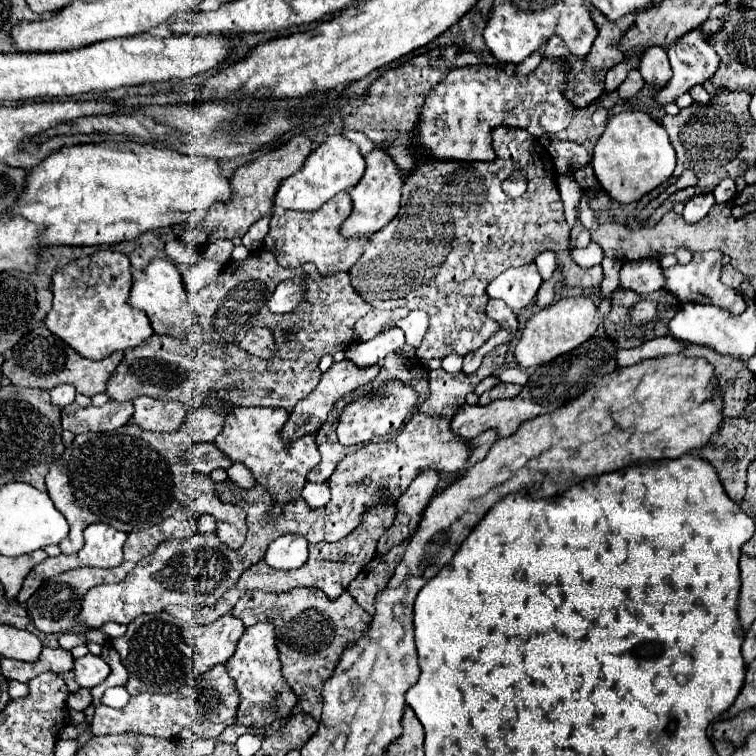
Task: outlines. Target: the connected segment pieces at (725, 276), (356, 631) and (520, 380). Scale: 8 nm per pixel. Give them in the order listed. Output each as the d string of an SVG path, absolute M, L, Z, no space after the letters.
M730 264L728 266L722 266L722 272L720 272L720 280L728 286L728 288L734 288L734 290L738 290L740 288L740 284L744 282L744 280L748 280L744 274L740 274L738 270L734 270Z
M294 588L280 594L266 594L258 590L246 592L236 602L236 612L232 608L232 614L236 614L246 628L266 620L274 624L282 674L300 698L300 710L312 714L318 722L322 716L322 684L332 676L340 654L364 636L364 630L368 630L368 622L372 620L372 616L350 598L347 590L332 600L316 588Z
M508 368L508 370L502 372L502 376L500 376L499 380L501 382L503 382L503 380L504 382L516 382L516 384L524 386L526 380L528 380L528 376L526 376L526 372L520 370L520 368Z

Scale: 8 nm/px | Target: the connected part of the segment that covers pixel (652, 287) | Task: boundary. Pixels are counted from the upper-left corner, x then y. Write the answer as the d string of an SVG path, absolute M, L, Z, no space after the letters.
M652 260L624 262L620 270L620 286L636 294L656 292L664 288L664 270L658 262L652 262Z

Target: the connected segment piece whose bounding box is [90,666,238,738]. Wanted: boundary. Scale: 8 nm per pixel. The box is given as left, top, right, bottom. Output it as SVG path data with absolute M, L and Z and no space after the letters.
M214 666L206 674L206 686L192 688L182 686L178 692L172 694L138 694L132 696L124 708L110 708L100 704L92 718L92 734L122 734L122 732L142 732L158 738L176 738L182 728L192 724L202 724L210 720L210 736L216 738L222 730L236 722L236 708L238 708L238 692L232 678L226 674L224 666Z

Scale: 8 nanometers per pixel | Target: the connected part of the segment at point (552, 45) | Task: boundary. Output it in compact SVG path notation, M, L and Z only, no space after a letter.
M552 38L552 42L548 42L544 48L544 56L550 60L564 60L566 54L568 54L568 50L560 38Z

